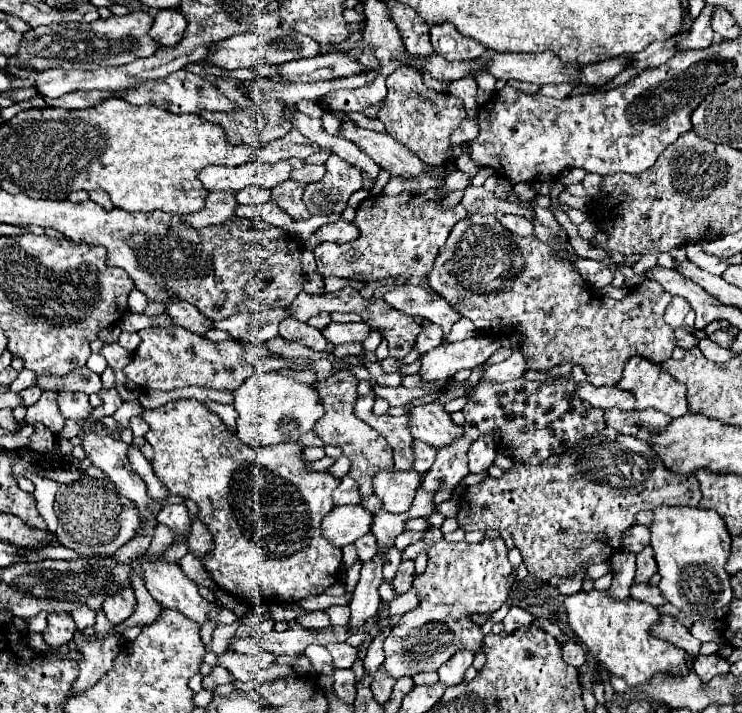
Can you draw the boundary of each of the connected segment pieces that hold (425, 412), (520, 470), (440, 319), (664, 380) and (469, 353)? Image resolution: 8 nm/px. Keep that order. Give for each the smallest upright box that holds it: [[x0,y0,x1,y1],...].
[[407,403,461,447],[459,429,701,579],[383,285,461,333],[617,355,689,419],[419,335,501,383]]

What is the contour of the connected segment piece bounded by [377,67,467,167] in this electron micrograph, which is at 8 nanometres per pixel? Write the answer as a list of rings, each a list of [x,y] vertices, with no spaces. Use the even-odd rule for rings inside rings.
[[[399,67],[387,77],[387,95],[383,99],[383,107],[377,113],[377,119],[385,123],[385,131],[409,147],[423,163],[427,165],[443,165],[449,161],[449,151],[453,149],[451,133],[461,125],[467,117],[463,109],[463,101],[451,93],[437,95],[437,91],[429,91],[421,73],[413,67]]]

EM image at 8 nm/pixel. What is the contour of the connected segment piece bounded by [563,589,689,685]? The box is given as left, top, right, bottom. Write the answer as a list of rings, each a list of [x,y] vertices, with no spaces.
[[[579,591],[575,595],[565,597],[567,621],[575,637],[587,647],[587,651],[603,665],[611,675],[625,679],[629,685],[643,683],[651,679],[655,673],[673,673],[687,675],[687,653],[675,647],[669,641],[661,641],[651,635],[651,627],[659,623],[661,615],[657,607],[641,601],[627,599],[611,599],[609,591]]]

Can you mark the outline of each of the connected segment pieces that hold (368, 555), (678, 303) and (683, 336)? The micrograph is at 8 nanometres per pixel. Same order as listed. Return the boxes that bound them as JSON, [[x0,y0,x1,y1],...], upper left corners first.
[[355,533,377,561],[665,297,689,329],[677,329,699,351]]

